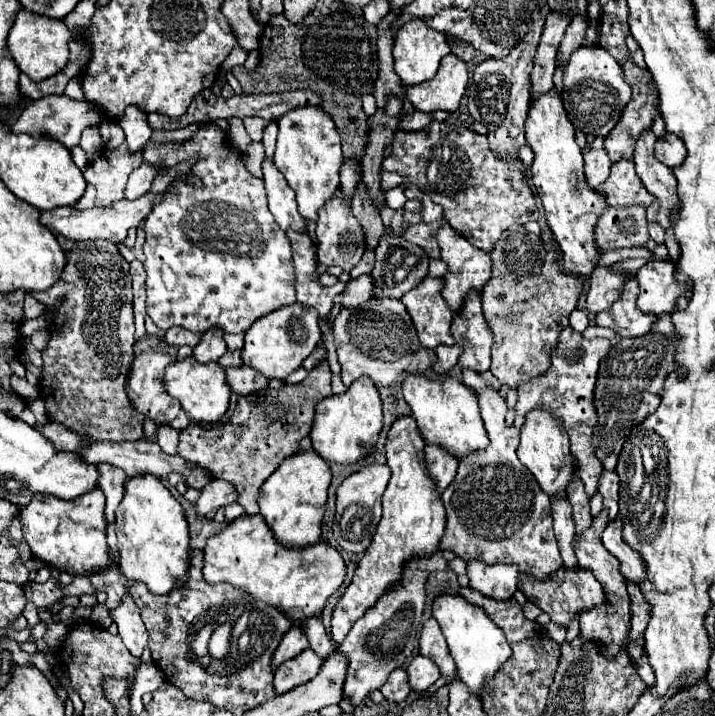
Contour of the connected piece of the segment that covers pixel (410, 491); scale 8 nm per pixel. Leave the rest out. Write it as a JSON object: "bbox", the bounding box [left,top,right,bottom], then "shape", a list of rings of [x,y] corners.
{"bbox":[332,415,446,645],"shape":[[[404,415],[392,423],[386,439],[386,459],[388,467],[392,469],[392,479],[382,497],[384,515],[378,523],[372,543],[368,545],[364,557],[356,567],[352,583],[346,587],[344,595],[334,607],[332,639],[336,641],[336,645],[344,641],[344,635],[350,631],[354,621],[358,621],[378,601],[378,597],[402,577],[404,563],[410,557],[430,555],[438,549],[438,543],[444,535],[446,513],[434,479],[426,469],[424,447],[426,441],[422,441],[416,421],[410,415]]]}

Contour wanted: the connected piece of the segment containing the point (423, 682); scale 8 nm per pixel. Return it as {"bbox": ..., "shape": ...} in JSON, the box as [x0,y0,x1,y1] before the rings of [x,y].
{"bbox":[408,655,440,691],"shape":[[[422,655],[412,659],[412,663],[408,665],[408,673],[410,673],[410,687],[414,691],[428,689],[432,683],[436,683],[440,679],[438,665],[434,665],[434,661],[430,661],[428,657],[422,657]]]}

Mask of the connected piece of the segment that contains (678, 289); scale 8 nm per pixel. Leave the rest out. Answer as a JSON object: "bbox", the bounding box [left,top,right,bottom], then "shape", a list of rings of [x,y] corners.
{"bbox":[636,261,686,313],"shape":[[[648,261],[636,277],[640,283],[638,307],[644,313],[674,313],[678,297],[686,293],[686,289],[678,285],[672,261]]]}

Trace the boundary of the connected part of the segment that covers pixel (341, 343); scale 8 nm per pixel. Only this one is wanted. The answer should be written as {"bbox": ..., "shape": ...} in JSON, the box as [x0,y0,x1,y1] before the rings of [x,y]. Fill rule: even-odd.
{"bbox":[334,299,436,387],"shape":[[[370,299],[362,309],[342,307],[334,319],[334,343],[346,387],[360,375],[368,375],[376,387],[388,387],[396,377],[424,373],[436,361],[436,353],[420,345],[414,323],[398,299]]]}

